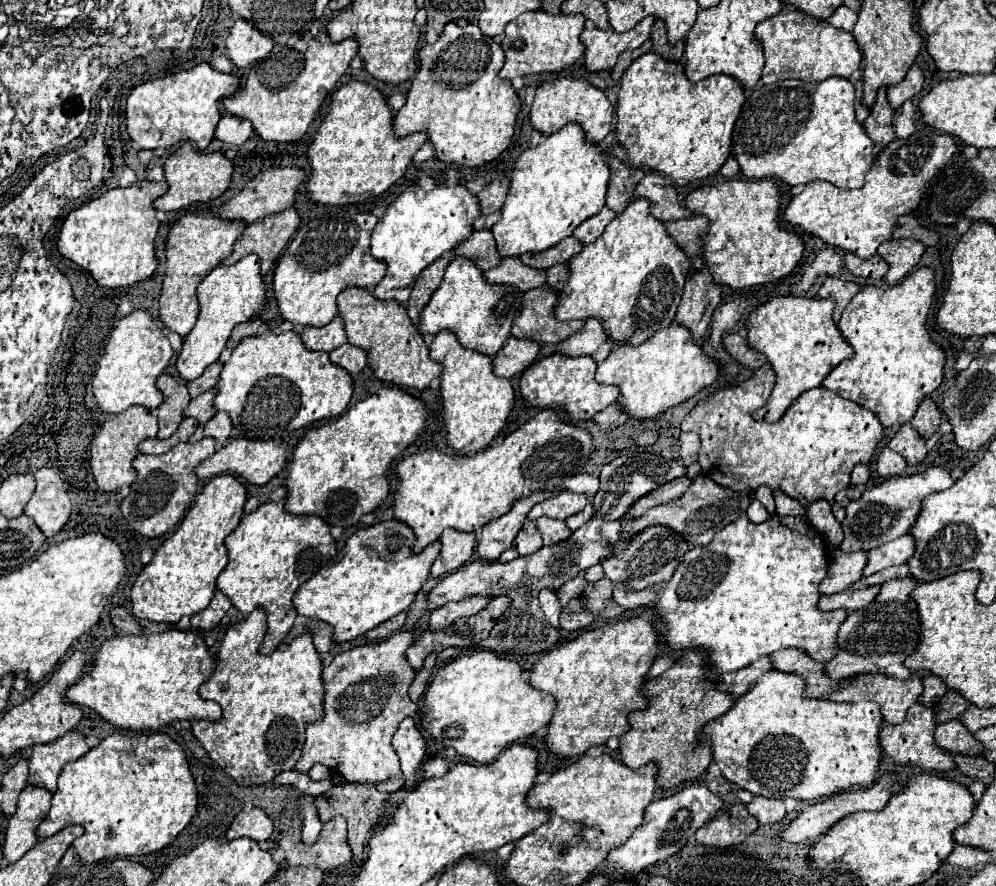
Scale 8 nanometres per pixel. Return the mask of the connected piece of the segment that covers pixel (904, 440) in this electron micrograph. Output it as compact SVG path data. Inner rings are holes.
M904 424L896 432L896 436L890 440L888 448L902 454L908 464L920 464L926 458L926 442L910 424Z

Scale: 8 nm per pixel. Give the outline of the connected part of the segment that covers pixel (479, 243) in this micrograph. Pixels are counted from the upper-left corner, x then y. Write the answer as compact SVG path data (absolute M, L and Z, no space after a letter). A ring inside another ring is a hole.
M476 230L464 244L454 248L454 254L458 256L468 256L476 264L480 264L482 270L492 270L502 264L502 256L498 252L494 234L490 230Z

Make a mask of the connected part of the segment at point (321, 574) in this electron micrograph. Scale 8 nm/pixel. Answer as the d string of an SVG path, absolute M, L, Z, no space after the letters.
M396 518L360 528L346 540L346 546L340 550L338 560L332 566L320 568L298 588L294 596L298 614L328 622L334 628L334 640L348 642L398 612L404 612L428 580L430 568L442 546L440 542L434 542L422 552L412 552L414 542L414 530Z

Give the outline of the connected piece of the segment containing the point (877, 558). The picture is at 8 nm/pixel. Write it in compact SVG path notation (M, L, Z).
M908 534L902 538L896 538L888 544L882 544L880 548L872 548L868 552L868 564L864 568L864 576L870 576L882 568L904 564L912 554L916 552L916 540Z

